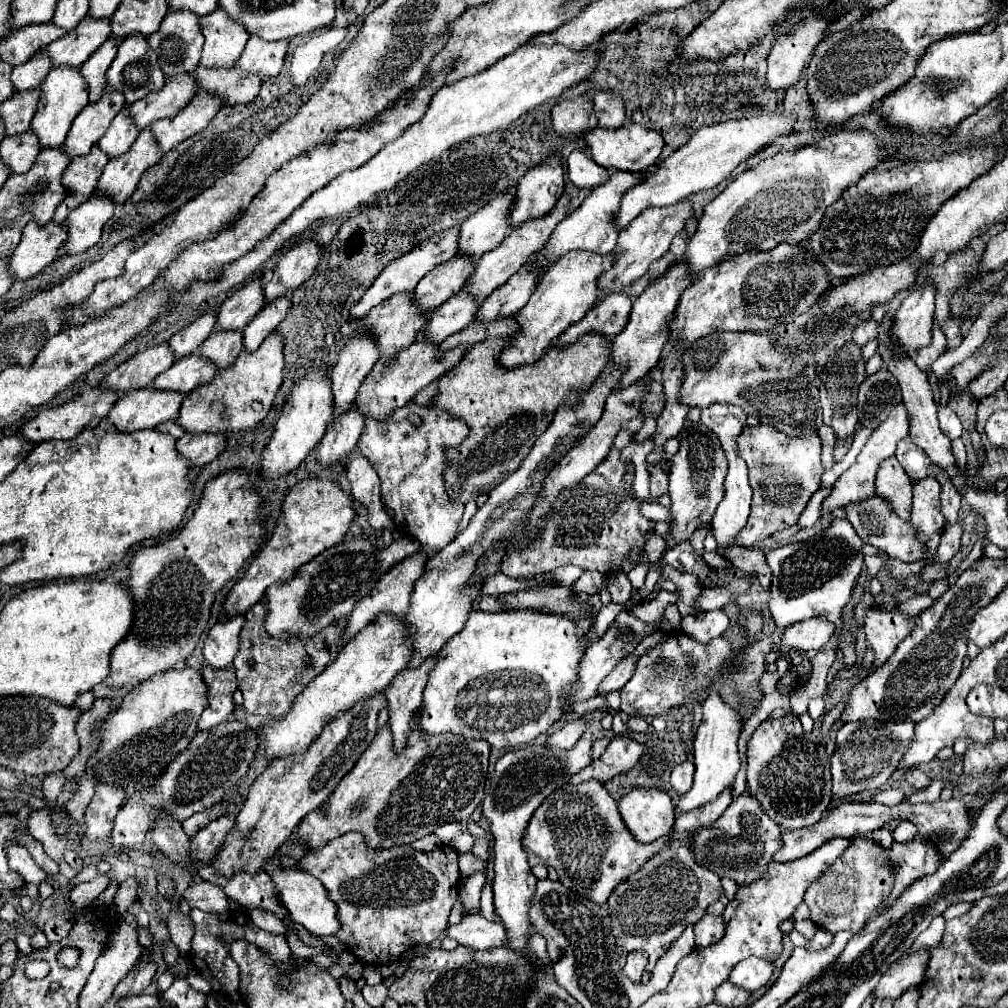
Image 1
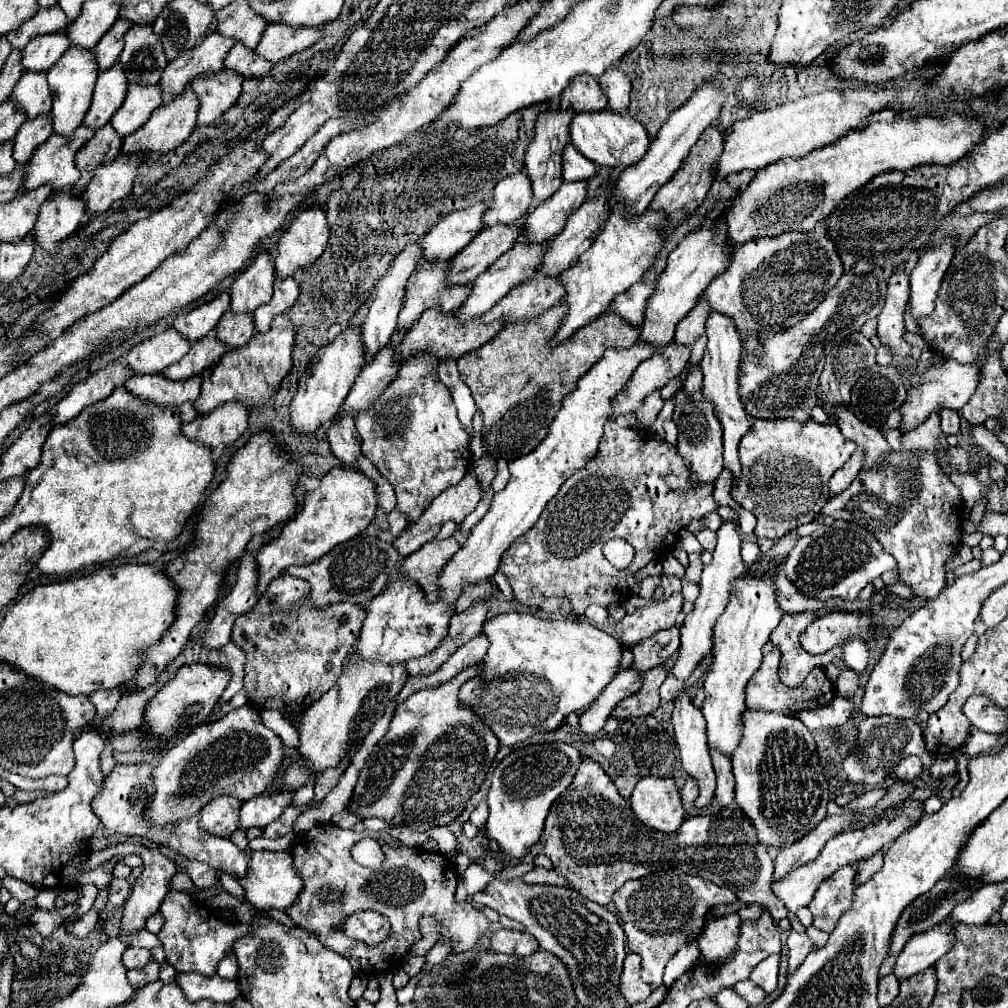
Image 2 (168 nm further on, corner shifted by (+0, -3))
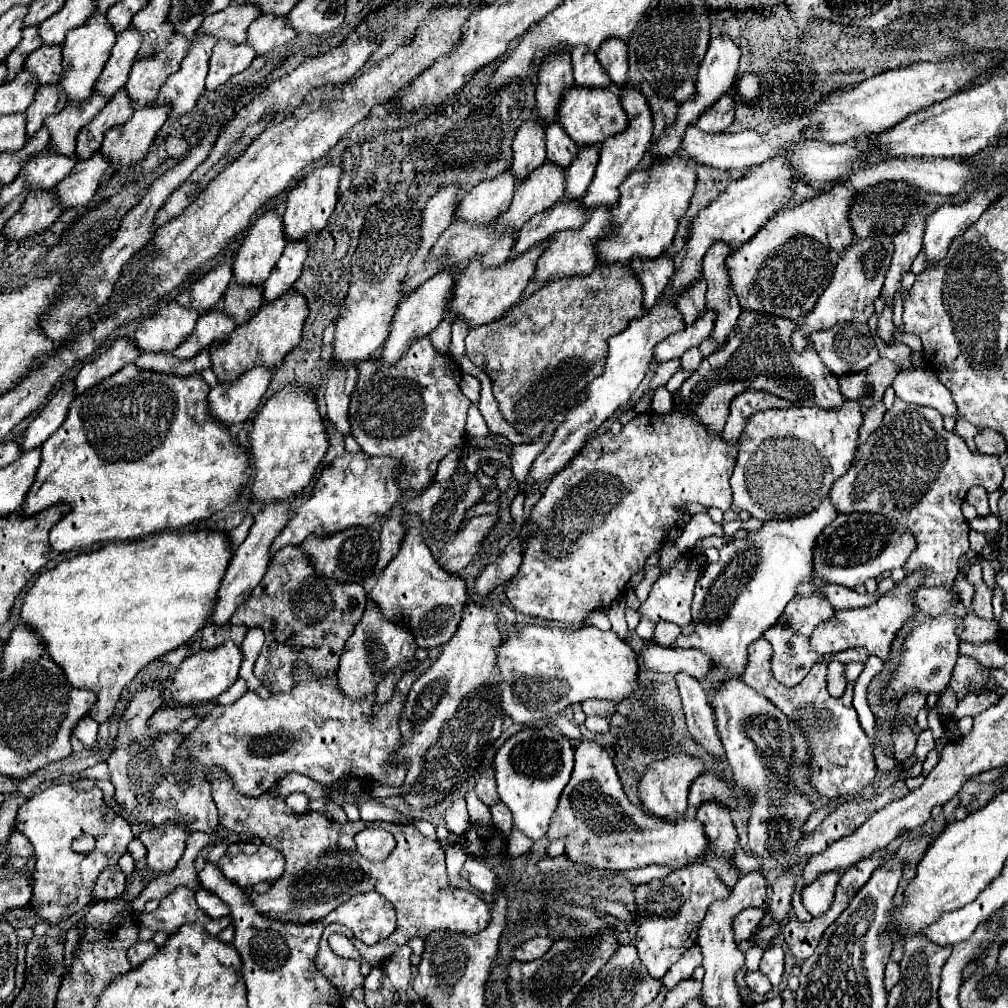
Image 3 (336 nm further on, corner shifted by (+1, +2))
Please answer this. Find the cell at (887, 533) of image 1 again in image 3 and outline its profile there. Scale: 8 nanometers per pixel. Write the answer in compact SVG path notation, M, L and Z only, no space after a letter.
M895 398L895 404L891 410L885 412L881 426L867 438L865 444L859 446L851 468L841 478L835 480L831 488L831 500L833 504L837 504L837 510L841 514L883 512L885 516L897 518L897 522L905 524L917 536L917 548L903 566L905 572L913 572L919 566L927 566L929 574L925 586L951 588L959 572L957 568L959 556L969 550L969 540L967 540L969 526L961 514L961 504L965 500L965 494L971 490L971 486L977 484L990 494L999 490L1001 482L1003 482L1003 468L997 456L973 454L963 438L943 428L943 416L937 410L917 404L907 404Z

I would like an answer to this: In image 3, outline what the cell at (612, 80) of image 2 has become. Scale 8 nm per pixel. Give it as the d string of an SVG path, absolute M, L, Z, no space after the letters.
M621 38L605 40L597 50L597 58L607 70L615 86L625 86L627 82L627 44Z

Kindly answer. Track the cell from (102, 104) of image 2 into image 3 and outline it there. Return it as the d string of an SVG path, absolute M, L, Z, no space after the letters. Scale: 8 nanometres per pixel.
M129 26L117 34L117 42L111 50L105 70L95 84L95 88L99 92L103 92L107 98L111 98L119 88L125 86L129 68L133 64L133 58L137 56L139 46L141 46L141 34L133 26Z

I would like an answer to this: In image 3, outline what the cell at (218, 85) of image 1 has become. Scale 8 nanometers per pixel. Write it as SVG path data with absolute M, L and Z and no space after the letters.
M261 14L249 26L247 42L253 44L255 52L261 56L261 54L267 54L269 50L273 50L275 46L289 42L295 36L297 36L297 32L287 26L287 18L285 16Z

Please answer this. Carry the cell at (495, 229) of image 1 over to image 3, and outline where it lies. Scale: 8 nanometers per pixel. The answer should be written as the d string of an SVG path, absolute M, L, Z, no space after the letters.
M537 116L523 120L517 136L513 140L513 164L511 172L515 174L517 182L525 180L525 176L541 166L547 160L545 156L545 124Z

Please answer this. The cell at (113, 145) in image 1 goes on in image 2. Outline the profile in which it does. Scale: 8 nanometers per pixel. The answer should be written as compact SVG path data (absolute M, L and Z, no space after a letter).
M130 85L122 109L118 109L118 113L112 117L112 127L122 139L128 137L146 125L152 111L158 107L158 101L162 101L158 85Z

